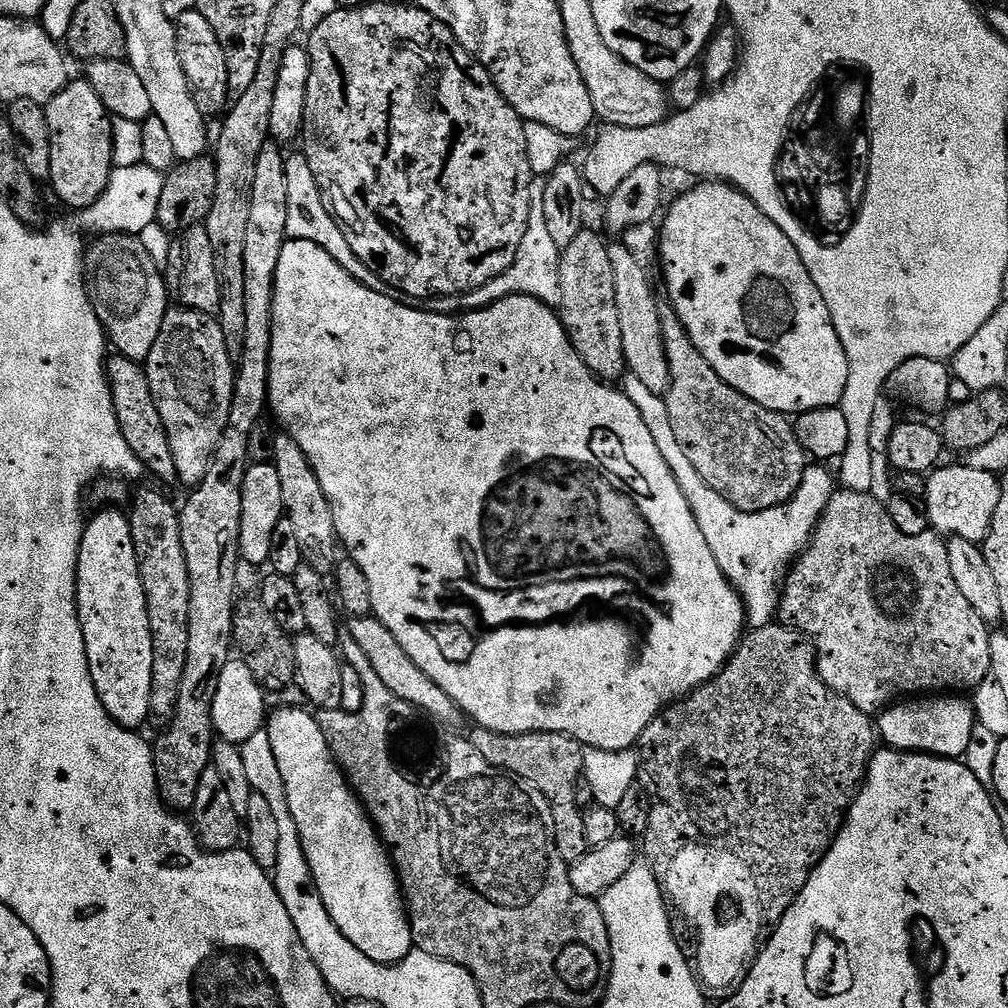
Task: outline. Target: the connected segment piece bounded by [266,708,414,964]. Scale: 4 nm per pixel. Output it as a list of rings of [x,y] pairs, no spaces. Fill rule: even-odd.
[[[280,708],[267,717],[266,730],[286,786],[286,802],[290,802],[306,862],[310,862],[310,874],[330,918],[344,937],[354,942],[366,958],[379,964],[398,964],[414,945],[396,865],[368,811],[332,757],[326,734],[322,734],[315,715],[308,712]]]

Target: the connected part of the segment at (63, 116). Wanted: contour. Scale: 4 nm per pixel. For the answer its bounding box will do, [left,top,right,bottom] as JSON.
[44,78,114,210]

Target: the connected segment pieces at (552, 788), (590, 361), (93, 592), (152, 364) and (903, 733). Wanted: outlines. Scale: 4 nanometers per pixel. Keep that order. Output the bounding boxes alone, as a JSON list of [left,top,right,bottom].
[[470,726,590,865],[558,231,626,382],[76,506,154,730],[146,307,236,490],[878,694,976,758]]

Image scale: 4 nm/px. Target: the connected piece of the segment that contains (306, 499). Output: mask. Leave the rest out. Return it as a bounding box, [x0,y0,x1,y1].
[272,434,338,573]

